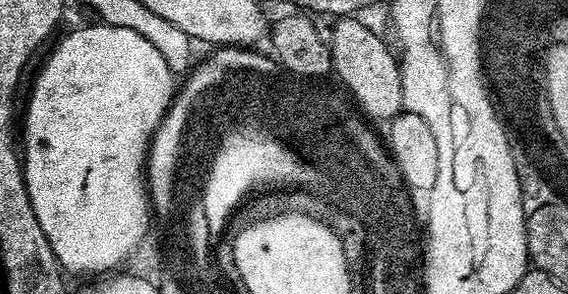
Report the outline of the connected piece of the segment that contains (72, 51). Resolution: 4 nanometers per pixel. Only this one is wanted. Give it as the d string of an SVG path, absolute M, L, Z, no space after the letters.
M95 25L96 27L80 27L77 31L72 31L56 48L52 51L52 56L44 63L44 68L40 71L40 76L36 79L36 84L32 87L32 97L28 101L28 112L23 112L22 115L22 162L24 165L24 180L28 186L28 192L30 193L30 201L32 202L32 208L34 213L38 217L38 225L42 225L42 233L46 233L46 237L50 241L50 245L54 249L56 259L60 262L60 266L64 268L65 272L71 273L72 271L76 275L96 275L92 277L100 277L105 273L115 272L132 254L136 251L136 246L144 239L144 234L148 231L148 219L150 223L150 196L149 188L146 186L146 160L149 156L149 143L152 142L152 137L156 132L156 128L162 123L165 115L165 111L172 105L174 92L177 90L178 83L175 83L174 73L170 69L170 65L166 61L166 57L162 57L162 53L158 51L150 43L146 41L146 37L142 37L142 33L134 33L134 29L122 29L121 27L109 27L107 25Z

